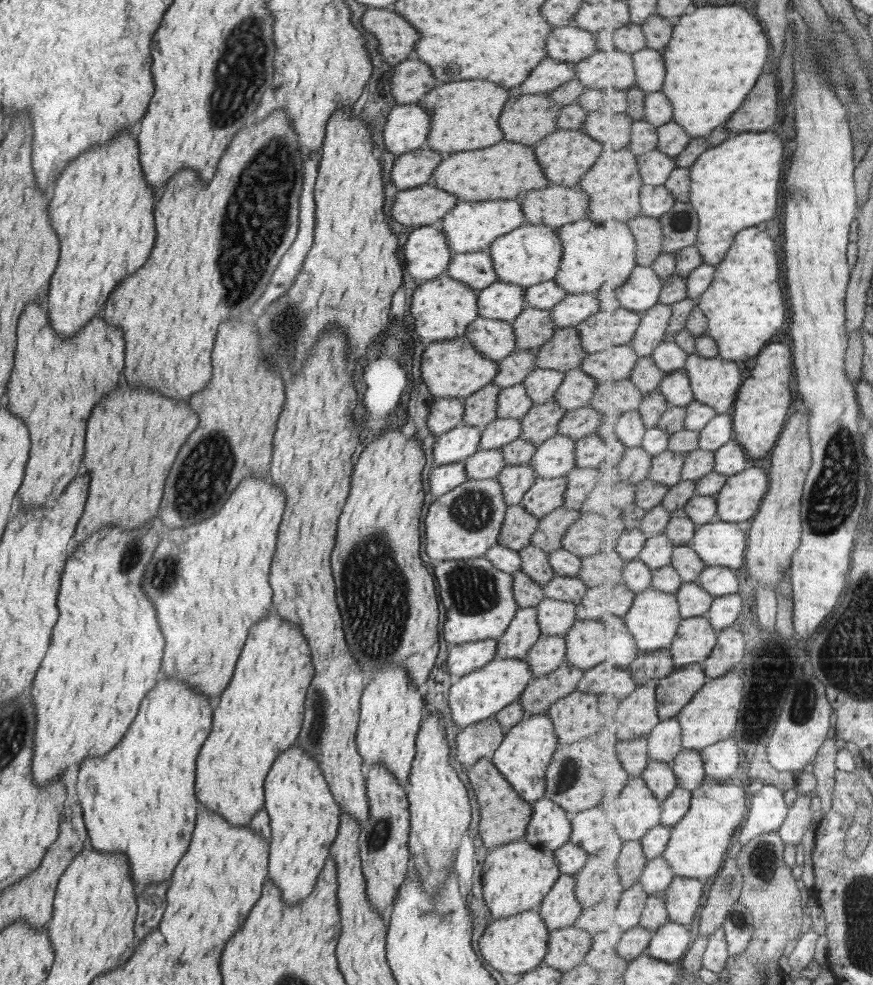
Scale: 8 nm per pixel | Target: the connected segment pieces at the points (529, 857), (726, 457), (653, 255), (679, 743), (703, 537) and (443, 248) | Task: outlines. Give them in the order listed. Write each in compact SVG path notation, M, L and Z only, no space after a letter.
M518 840L489 852L483 865L484 901L494 920L508 918L538 908L546 894L562 876L553 852Z
M738 440L729 442L717 450L716 471L722 474L737 475L754 466L762 466L762 460L757 460L757 457Z
M644 214L628 223L639 242L639 264L653 266L665 252L665 230L661 218Z
M678 717L663 720L648 739L654 760L672 763L686 749L683 724Z
M719 520L701 525L692 545L708 564L740 570L749 560L748 533L742 524Z
M430 225L412 229L412 232L410 232L404 244L403 253L407 262L406 268L412 278L418 280L418 283L432 280L446 272L447 266L450 264L451 256L454 254L452 250L448 248L444 231L430 227Z

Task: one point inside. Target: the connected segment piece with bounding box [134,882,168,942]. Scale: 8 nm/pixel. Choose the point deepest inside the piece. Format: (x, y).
(150, 911)

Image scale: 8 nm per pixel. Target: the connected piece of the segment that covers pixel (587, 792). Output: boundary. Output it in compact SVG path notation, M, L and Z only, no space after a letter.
M588 737L572 744L559 745L555 750L545 772L543 798L561 806L571 819L579 812L600 805L601 800L607 796L620 796L632 778L633 775L618 756L616 747L614 750L607 750L606 746L598 746L593 737Z

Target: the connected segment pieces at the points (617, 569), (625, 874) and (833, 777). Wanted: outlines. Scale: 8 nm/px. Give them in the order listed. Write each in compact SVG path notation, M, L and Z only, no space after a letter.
M602 550L581 559L581 569L577 574L588 589L601 586L620 586L625 583L626 560L618 550Z
M640 840L623 842L624 848L619 861L619 870L627 888L642 883L642 878L651 859L646 853L644 843Z
M836 738L828 739L814 762L814 773L819 778L817 792L821 797L824 818L833 810L835 805L837 776L840 770L837 761L839 752Z

